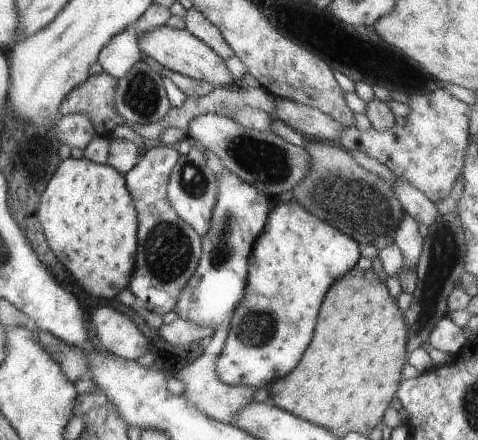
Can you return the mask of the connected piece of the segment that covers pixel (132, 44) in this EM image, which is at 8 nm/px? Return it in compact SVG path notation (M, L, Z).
M133 25L127 26L123 28L123 32L113 34L111 40L101 48L98 62L103 71L111 74L113 78L120 79L127 76L129 70L141 60L139 52L138 33Z

